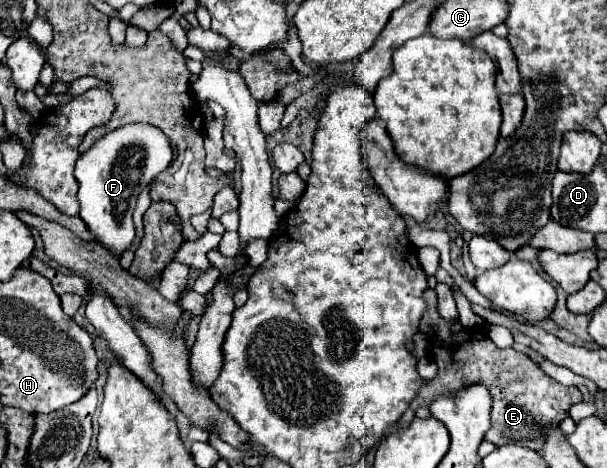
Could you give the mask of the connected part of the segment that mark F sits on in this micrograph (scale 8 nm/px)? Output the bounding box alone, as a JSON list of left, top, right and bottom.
[74,122,172,258]

